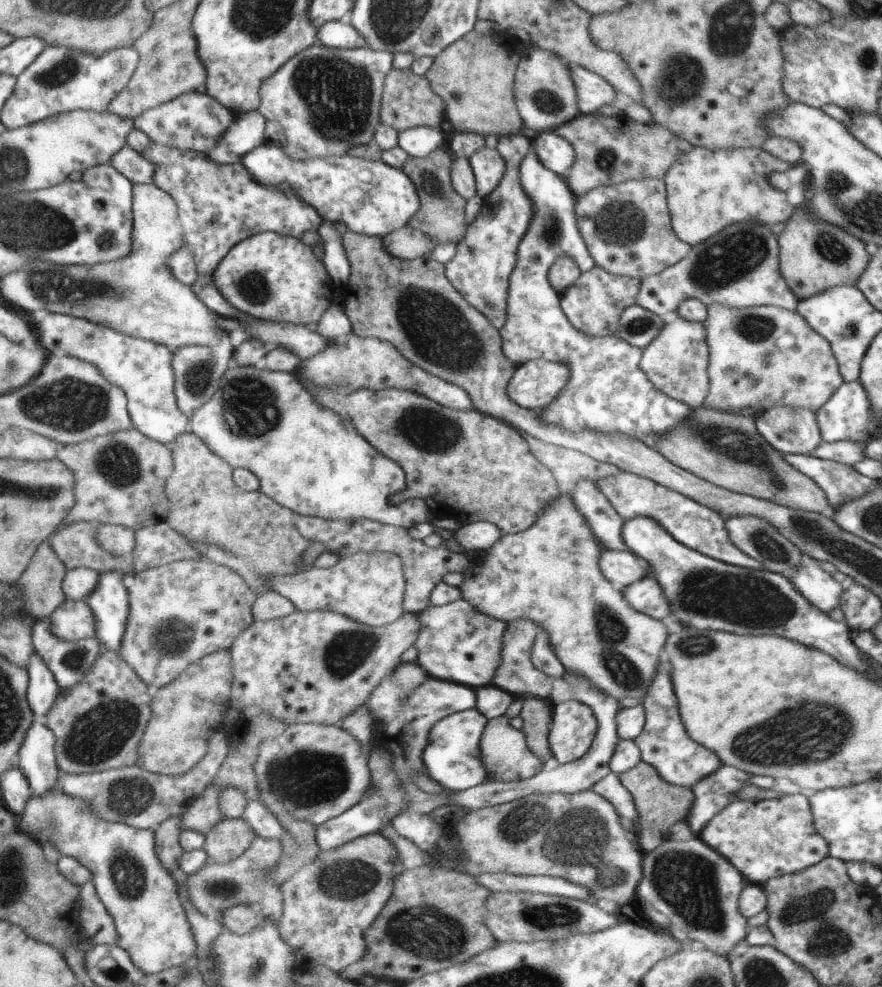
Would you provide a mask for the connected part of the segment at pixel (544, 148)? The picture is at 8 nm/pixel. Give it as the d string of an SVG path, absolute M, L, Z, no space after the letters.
M553 130L531 136L542 163L558 176L567 176L575 161L574 147Z

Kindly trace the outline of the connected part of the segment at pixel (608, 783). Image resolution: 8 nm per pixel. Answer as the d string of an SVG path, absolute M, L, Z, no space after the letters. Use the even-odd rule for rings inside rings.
M608 773L591 788L596 794L603 796L610 804L615 805L616 812L628 824L638 818L634 810L634 800L630 790L622 783L622 778L616 773Z

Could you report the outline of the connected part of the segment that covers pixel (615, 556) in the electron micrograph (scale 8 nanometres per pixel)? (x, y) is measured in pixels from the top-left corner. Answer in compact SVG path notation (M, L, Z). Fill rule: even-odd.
M606 549L600 553L598 566L608 582L619 590L644 577L646 564L630 551Z

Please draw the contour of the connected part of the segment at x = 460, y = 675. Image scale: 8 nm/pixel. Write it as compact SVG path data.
M466 599L434 606L411 614L419 620L417 637L412 647L418 651L417 663L428 676L445 681L456 681L474 689L491 684L493 672L503 654L503 632L506 622L484 614Z

